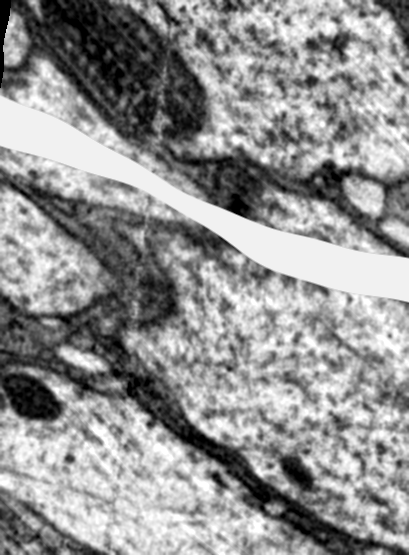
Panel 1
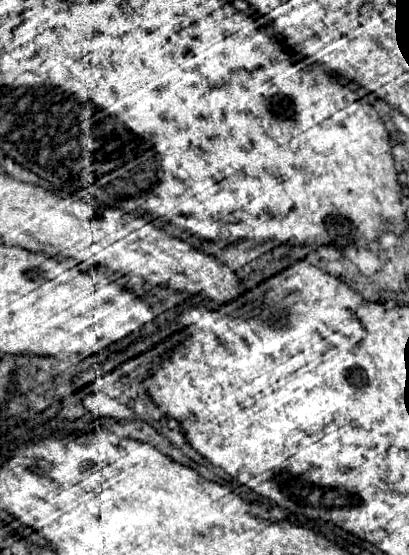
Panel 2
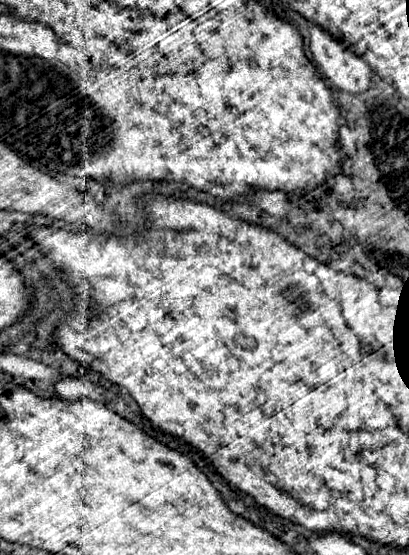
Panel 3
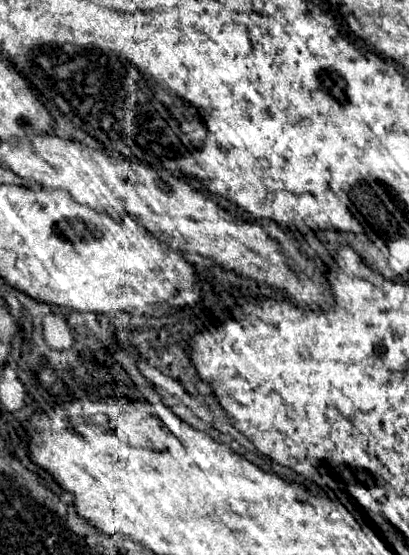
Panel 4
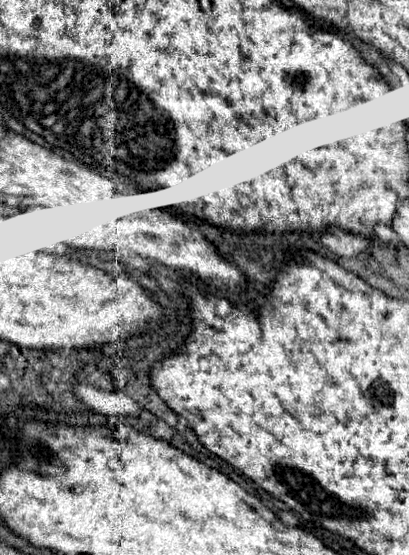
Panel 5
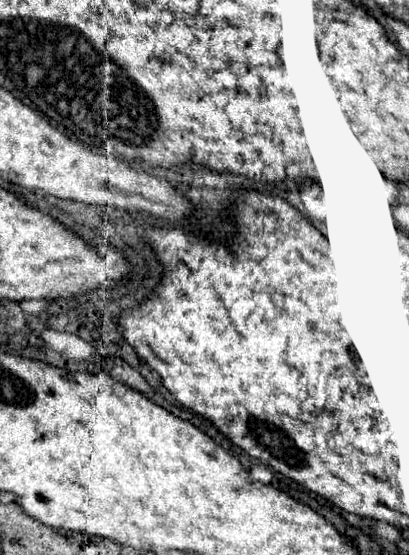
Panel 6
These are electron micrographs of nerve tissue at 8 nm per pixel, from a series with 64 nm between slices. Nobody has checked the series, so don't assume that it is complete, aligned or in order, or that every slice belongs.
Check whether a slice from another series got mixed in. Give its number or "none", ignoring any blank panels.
none

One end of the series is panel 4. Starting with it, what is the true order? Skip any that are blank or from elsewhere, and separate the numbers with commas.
4, 2, 5, 6, 1, 3

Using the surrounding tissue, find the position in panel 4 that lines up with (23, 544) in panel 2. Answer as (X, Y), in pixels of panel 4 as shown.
(35, 495)

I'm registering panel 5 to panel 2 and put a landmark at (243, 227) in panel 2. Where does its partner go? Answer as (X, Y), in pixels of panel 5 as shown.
(271, 231)

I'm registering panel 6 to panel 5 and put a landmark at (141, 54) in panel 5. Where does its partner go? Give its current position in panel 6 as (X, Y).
(133, 42)

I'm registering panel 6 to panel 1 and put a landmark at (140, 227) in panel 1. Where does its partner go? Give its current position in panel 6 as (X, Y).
(102, 210)

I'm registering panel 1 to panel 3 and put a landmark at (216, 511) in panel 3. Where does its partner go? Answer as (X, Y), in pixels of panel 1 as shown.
(250, 514)

